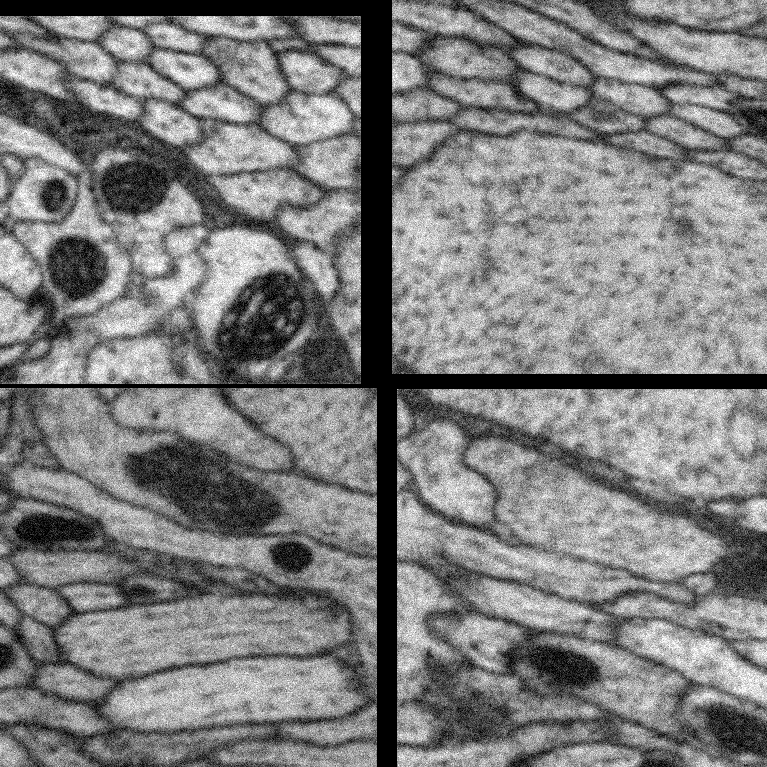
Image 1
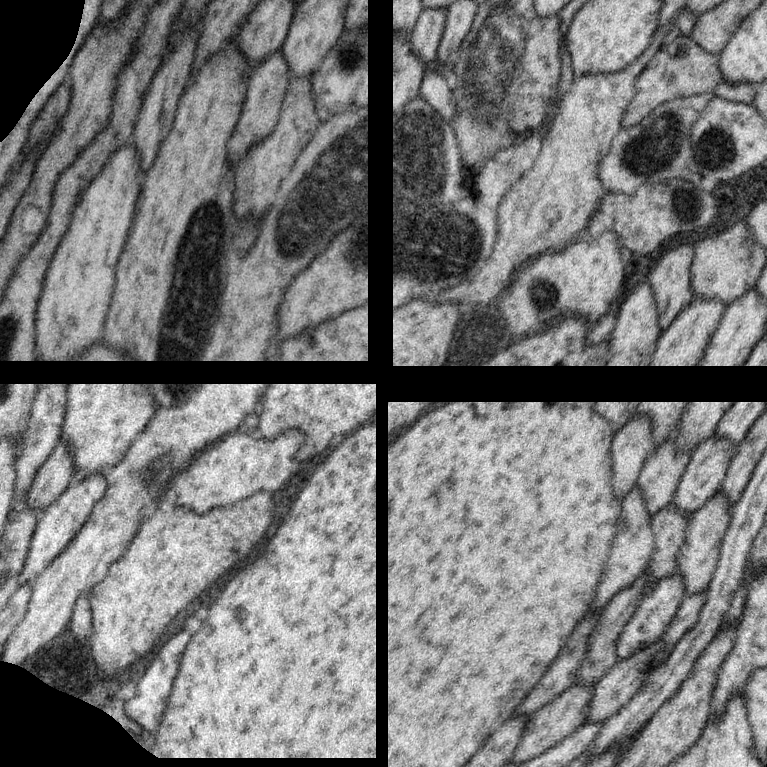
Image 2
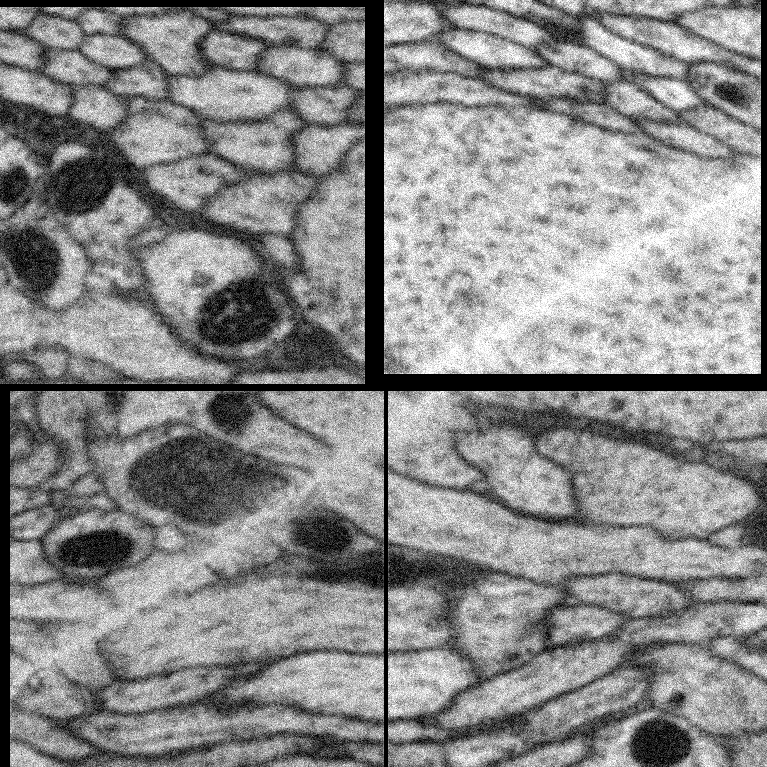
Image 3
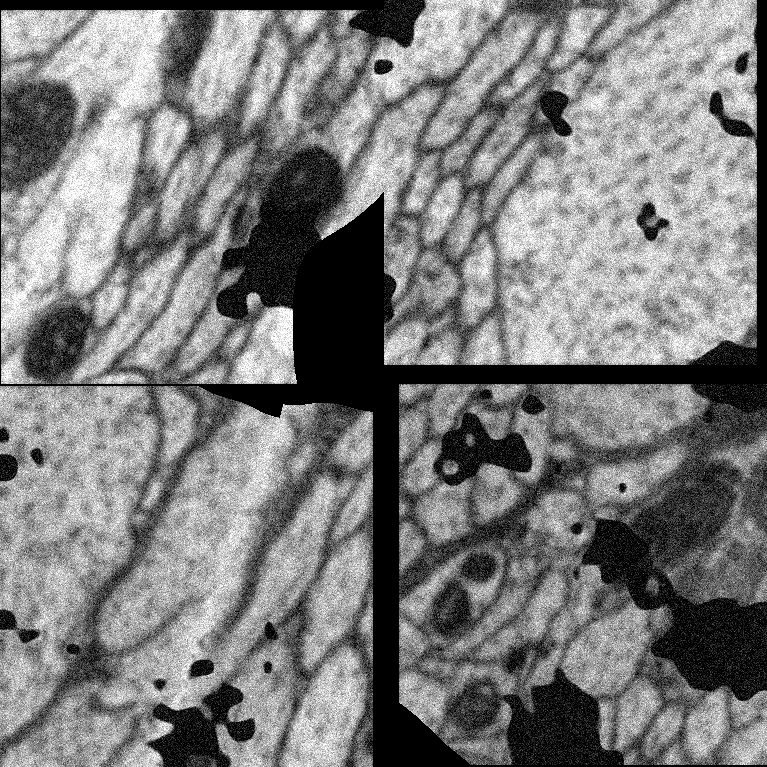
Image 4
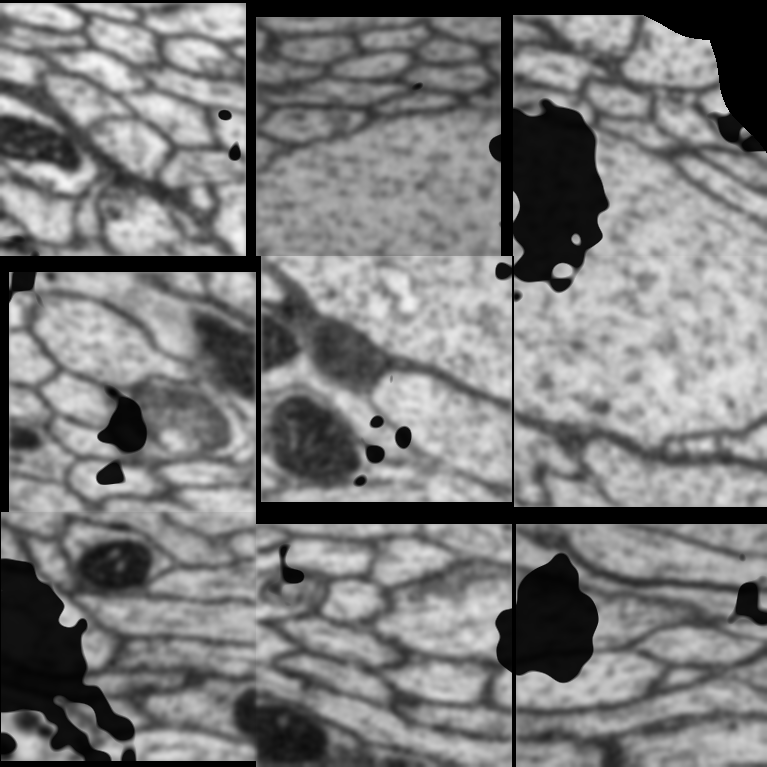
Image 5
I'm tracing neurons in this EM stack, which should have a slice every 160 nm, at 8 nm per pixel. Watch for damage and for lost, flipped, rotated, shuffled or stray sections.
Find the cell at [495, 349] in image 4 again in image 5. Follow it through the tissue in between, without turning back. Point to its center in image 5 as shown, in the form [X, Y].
[241, 133]

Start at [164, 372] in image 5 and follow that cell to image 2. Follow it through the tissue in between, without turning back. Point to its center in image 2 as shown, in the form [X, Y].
[611, 28]

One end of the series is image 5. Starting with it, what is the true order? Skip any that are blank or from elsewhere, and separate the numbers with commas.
5, 4, 2, 3, 1

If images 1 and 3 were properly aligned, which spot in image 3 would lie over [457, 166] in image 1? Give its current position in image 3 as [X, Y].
[425, 146]

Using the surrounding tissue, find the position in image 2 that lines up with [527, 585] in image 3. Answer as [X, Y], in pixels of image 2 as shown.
[153, 407]

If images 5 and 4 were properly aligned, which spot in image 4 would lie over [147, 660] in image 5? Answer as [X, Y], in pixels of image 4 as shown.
[183, 311]

